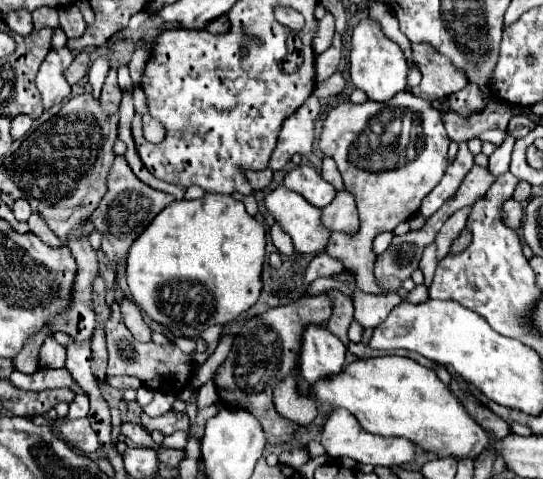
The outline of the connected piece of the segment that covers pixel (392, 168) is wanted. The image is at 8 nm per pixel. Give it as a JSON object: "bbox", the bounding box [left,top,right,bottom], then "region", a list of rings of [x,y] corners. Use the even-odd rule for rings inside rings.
{"bbox":[319,91,449,293],"region":[[[409,91],[397,93],[387,103],[365,101],[353,105],[349,101],[333,107],[325,121],[319,137],[319,149],[325,157],[335,159],[337,169],[343,177],[345,189],[355,197],[361,227],[355,235],[333,233],[327,245],[327,253],[341,259],[345,267],[357,271],[355,281],[363,293],[389,293],[377,285],[373,275],[371,243],[375,235],[393,231],[401,221],[413,217],[423,197],[441,181],[447,171],[447,149],[449,135],[443,127],[439,109],[431,101],[411,95]],[[413,141],[413,159],[409,159],[409,145]]]}

